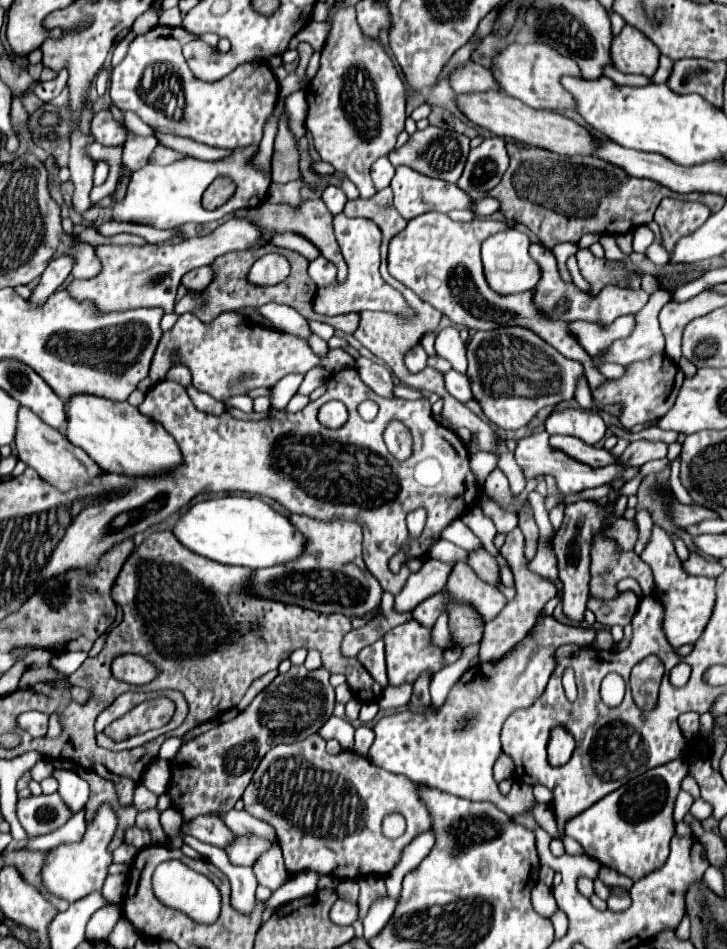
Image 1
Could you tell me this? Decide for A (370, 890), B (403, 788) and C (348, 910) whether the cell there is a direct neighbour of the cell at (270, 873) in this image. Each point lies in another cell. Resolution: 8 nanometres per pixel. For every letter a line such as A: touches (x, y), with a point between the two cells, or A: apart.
A: apart
B: touches (280, 846)
C: apart

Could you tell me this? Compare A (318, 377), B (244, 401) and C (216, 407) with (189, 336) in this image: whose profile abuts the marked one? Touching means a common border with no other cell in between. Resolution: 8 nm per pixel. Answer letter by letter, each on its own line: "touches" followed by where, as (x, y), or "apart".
A: touches (321, 366)
B: touches (235, 396)
C: touches (207, 394)

